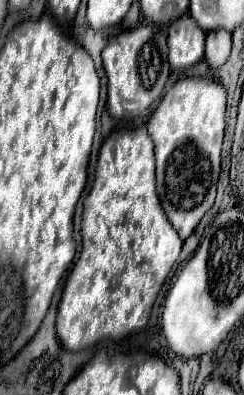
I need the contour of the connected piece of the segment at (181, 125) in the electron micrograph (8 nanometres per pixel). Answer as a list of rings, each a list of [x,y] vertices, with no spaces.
[[[199,76],[181,78],[167,90],[147,122],[155,144],[157,194],[181,240],[191,236],[215,200],[225,128],[225,96],[225,88],[215,80]]]

